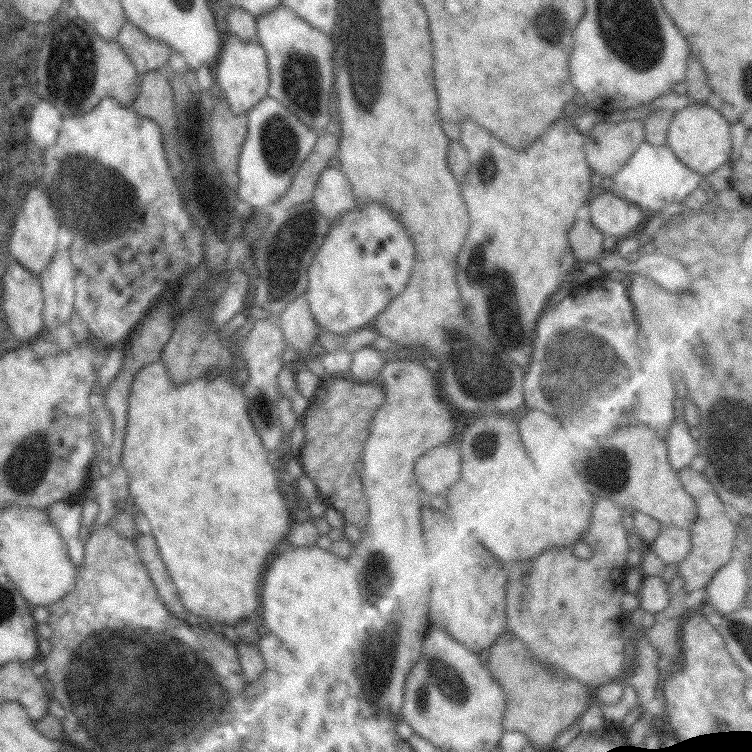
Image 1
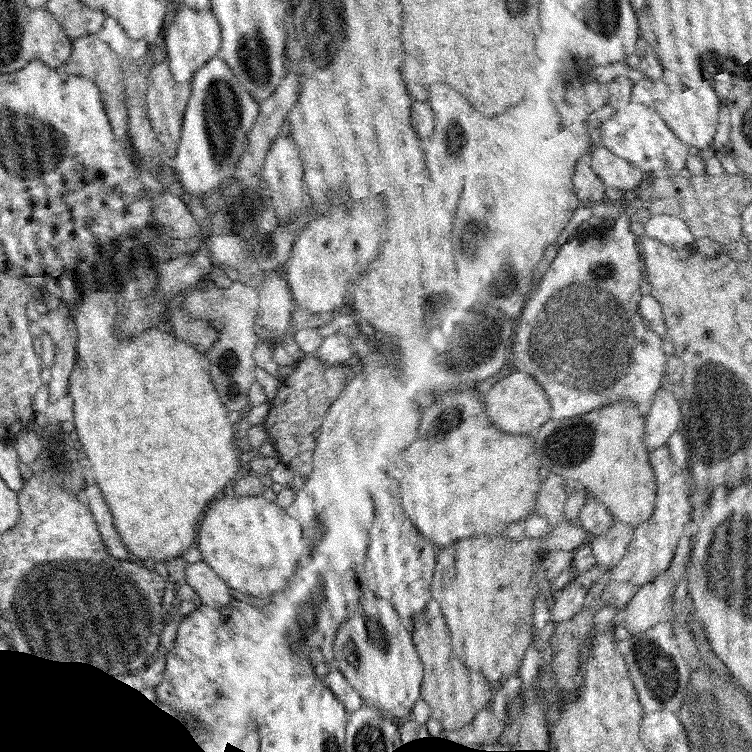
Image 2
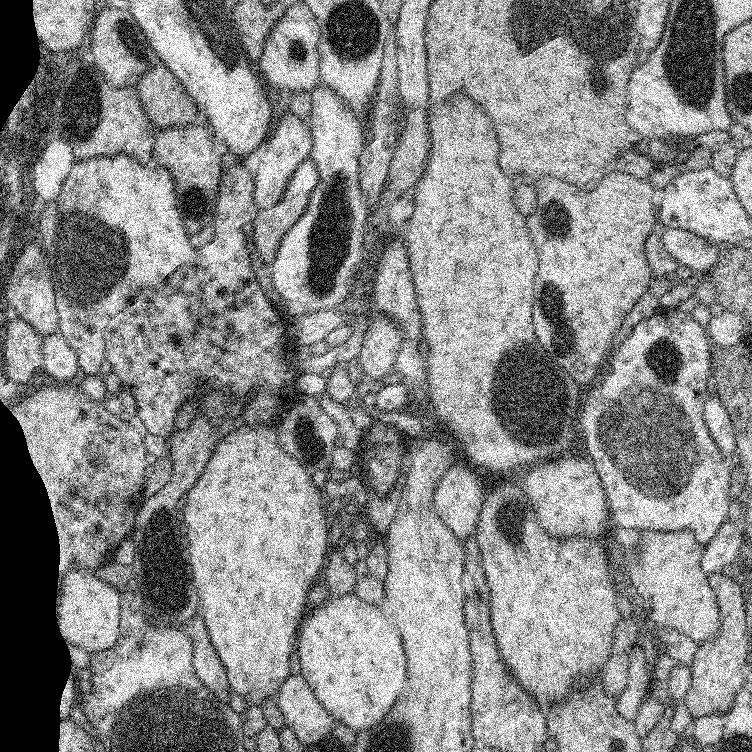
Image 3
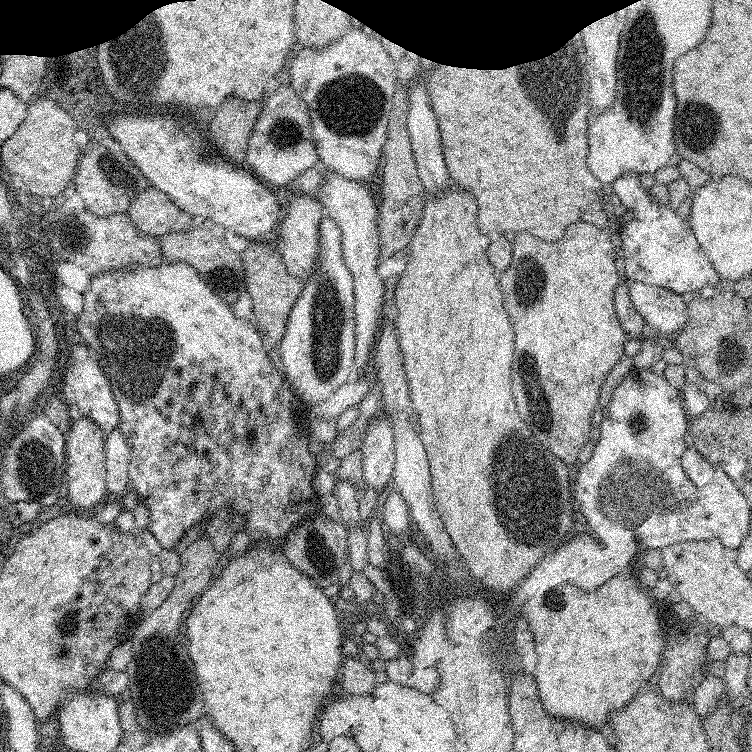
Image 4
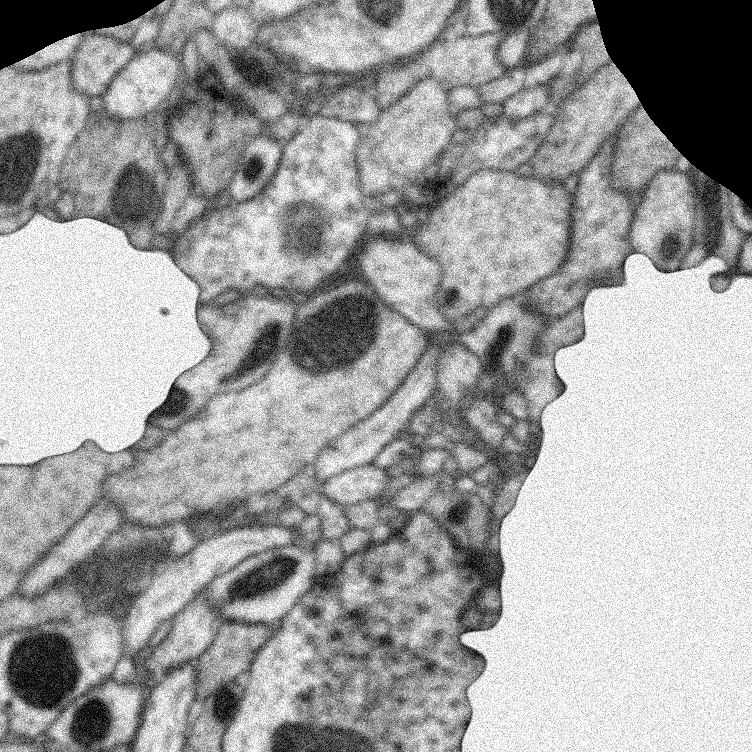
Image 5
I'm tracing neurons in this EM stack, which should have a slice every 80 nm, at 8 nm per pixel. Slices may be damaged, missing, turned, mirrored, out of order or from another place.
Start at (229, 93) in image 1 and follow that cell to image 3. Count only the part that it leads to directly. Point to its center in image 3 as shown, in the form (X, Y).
(291, 143)

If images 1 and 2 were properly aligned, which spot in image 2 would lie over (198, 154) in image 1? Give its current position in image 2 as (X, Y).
(134, 111)

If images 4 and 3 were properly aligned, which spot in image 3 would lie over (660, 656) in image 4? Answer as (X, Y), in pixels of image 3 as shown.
(611, 668)

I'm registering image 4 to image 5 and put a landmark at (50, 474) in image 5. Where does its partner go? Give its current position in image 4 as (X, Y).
(491, 167)

